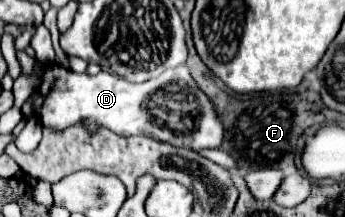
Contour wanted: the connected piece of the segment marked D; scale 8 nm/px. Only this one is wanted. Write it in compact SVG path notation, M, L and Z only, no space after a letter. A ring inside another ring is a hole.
M47 64L31 98L35 114L39 114L39 118L43 114L43 126L55 132L83 124L93 134L107 128L119 136L143 134L159 142L191 150L217 148L223 138L223 126L213 112L213 104L209 104L207 96L197 88L185 64L141 84L131 84L109 72L89 76L71 72L59 64Z

